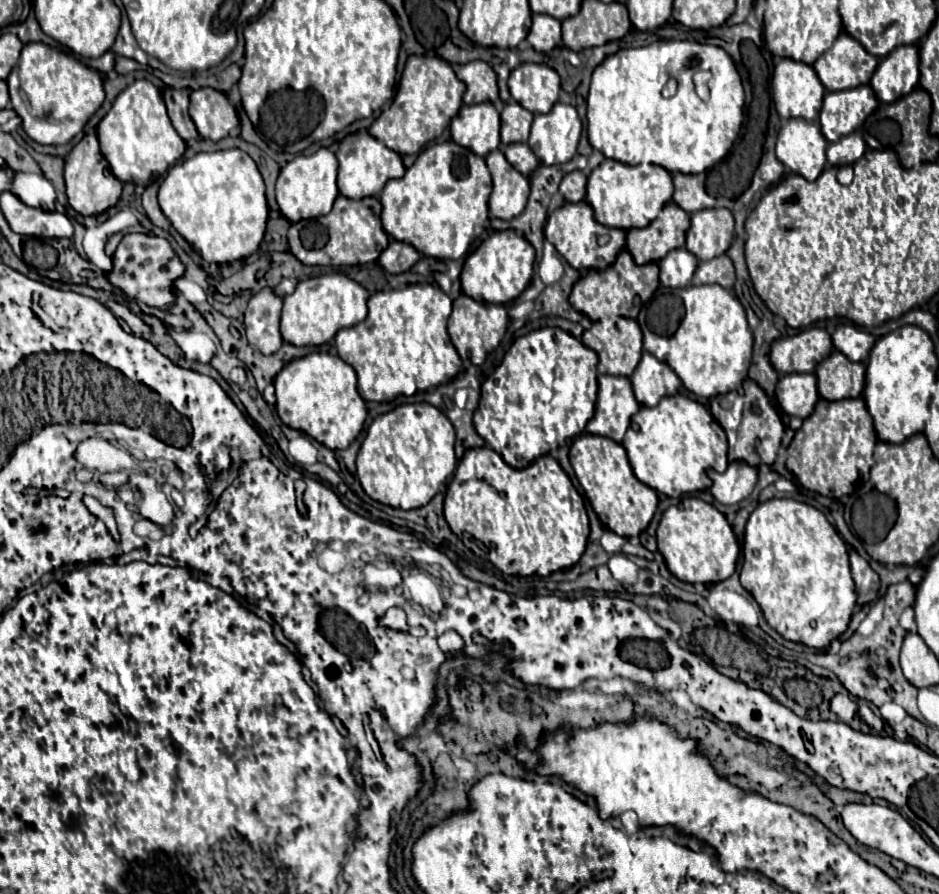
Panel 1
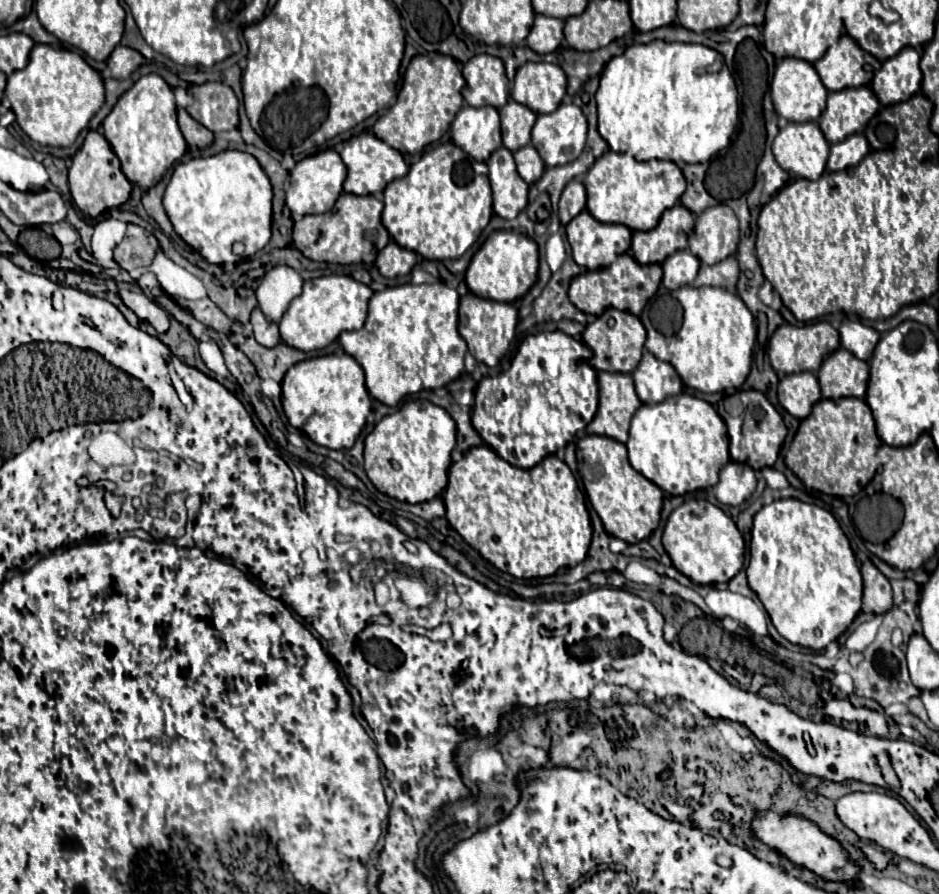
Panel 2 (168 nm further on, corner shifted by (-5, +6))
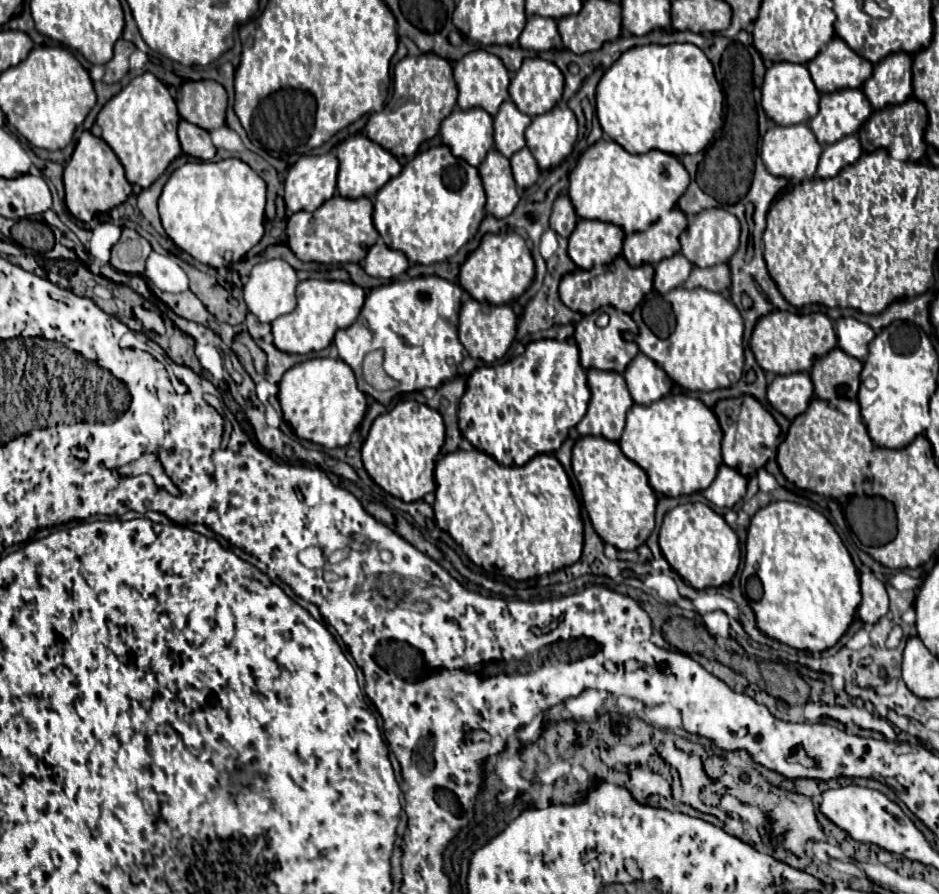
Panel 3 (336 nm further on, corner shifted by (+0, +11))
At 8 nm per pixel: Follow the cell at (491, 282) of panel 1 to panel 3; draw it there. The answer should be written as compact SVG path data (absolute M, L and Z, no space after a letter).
M486 233L476 251L468 255L460 267L460 285L476 299L492 305L502 305L518 299L534 279L534 259L526 247L526 241L514 233Z

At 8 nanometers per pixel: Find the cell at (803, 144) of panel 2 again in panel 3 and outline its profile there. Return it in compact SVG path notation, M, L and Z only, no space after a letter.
M806 123L798 125L774 125L762 139L762 161L766 169L776 177L786 177L792 183L800 183L804 179L812 179L816 175L818 159L822 155L822 145L814 137L812 129Z

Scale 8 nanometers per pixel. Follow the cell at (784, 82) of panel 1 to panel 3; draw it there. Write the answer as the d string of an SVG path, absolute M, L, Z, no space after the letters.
M780 61L766 71L764 85L762 85L762 107L766 115L774 119L778 125L808 123L818 111L818 101L820 101L820 91L816 89L806 65Z

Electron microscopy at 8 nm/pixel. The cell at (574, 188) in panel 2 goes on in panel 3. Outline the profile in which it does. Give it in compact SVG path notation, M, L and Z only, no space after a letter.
M560 193L554 207L552 207L552 215L550 215L550 227L562 235L562 237L568 237L572 233L572 229L576 227L578 223L578 217L576 217L576 211L570 203L570 197L566 193Z

